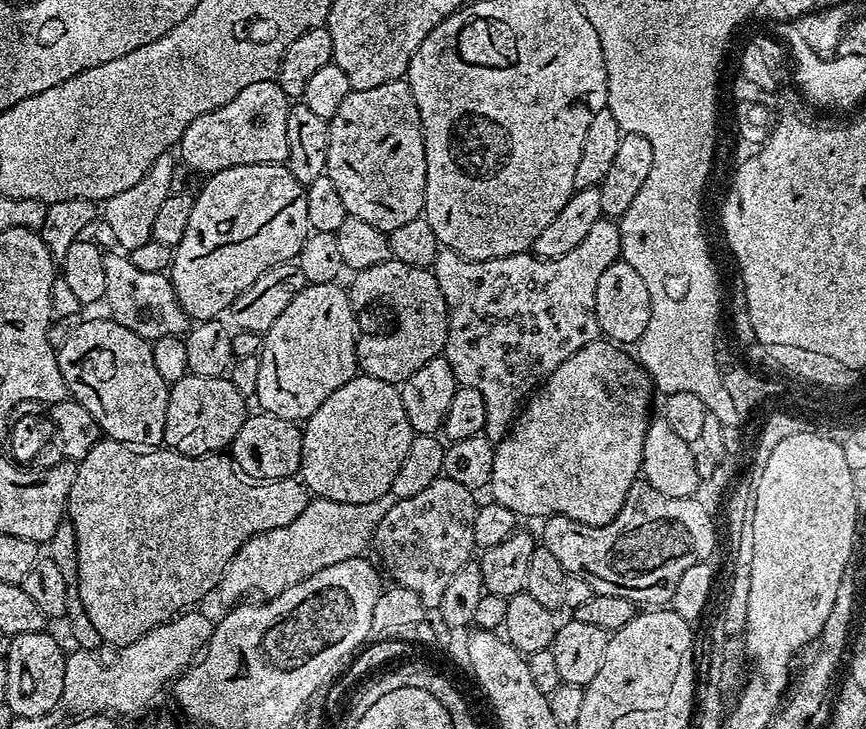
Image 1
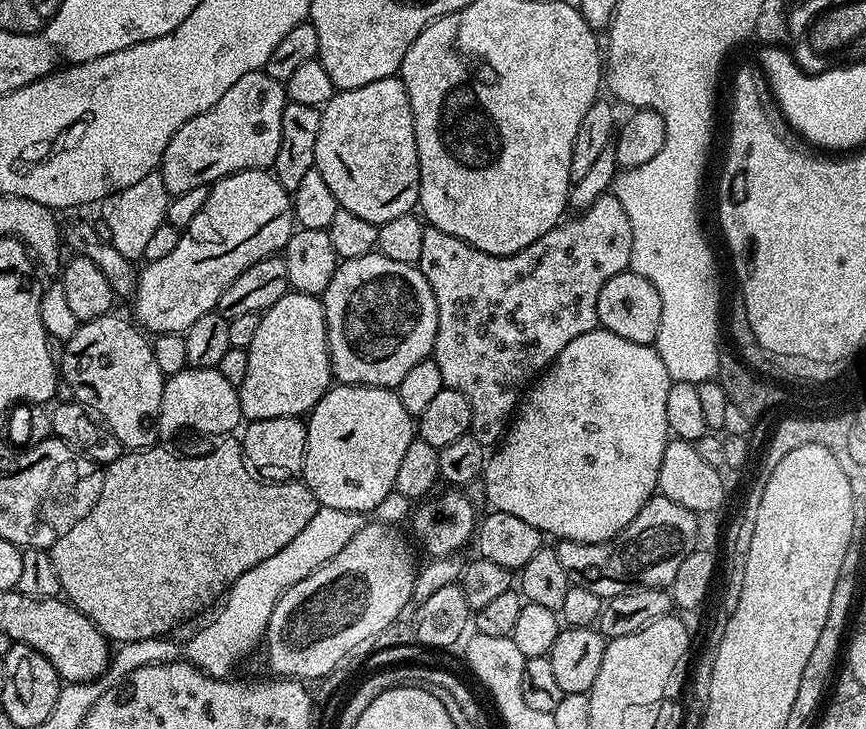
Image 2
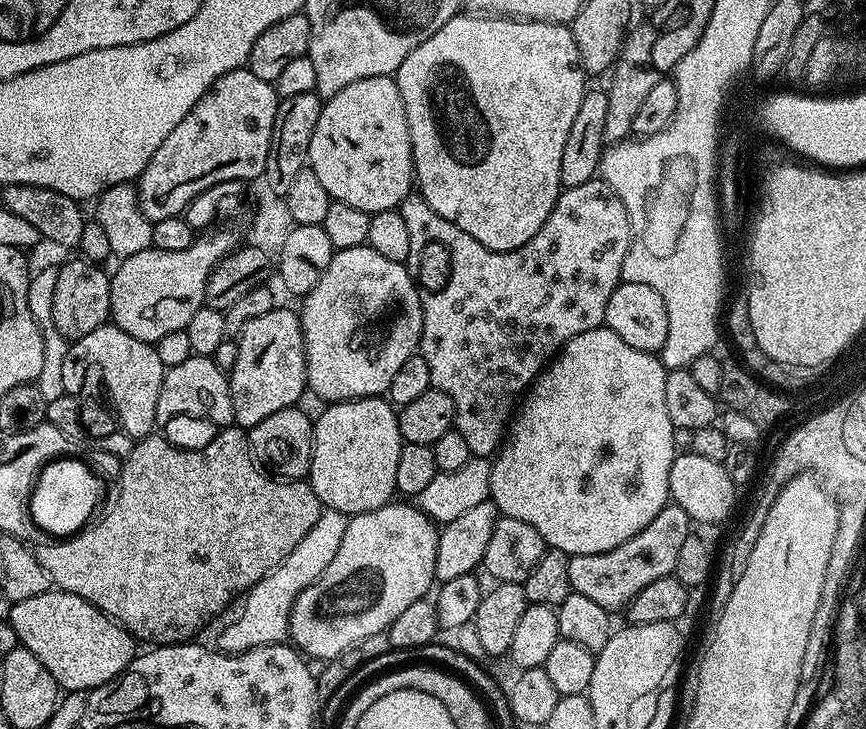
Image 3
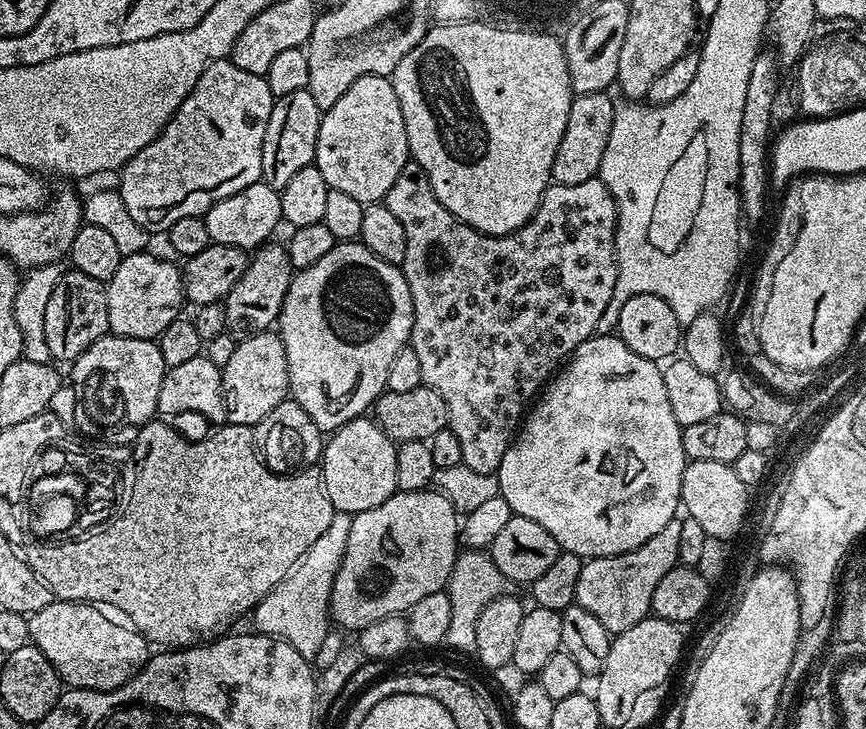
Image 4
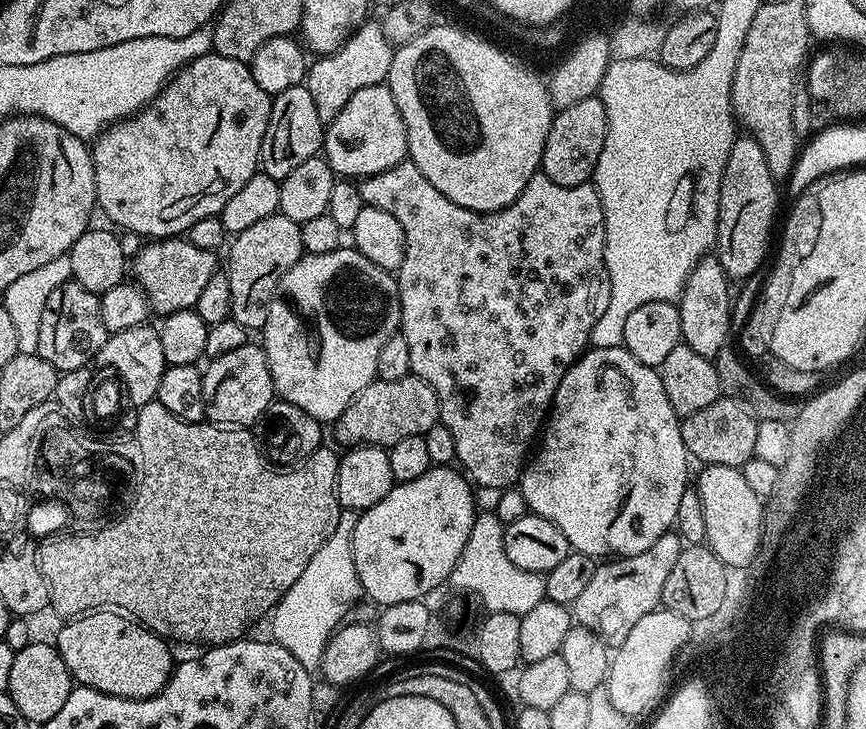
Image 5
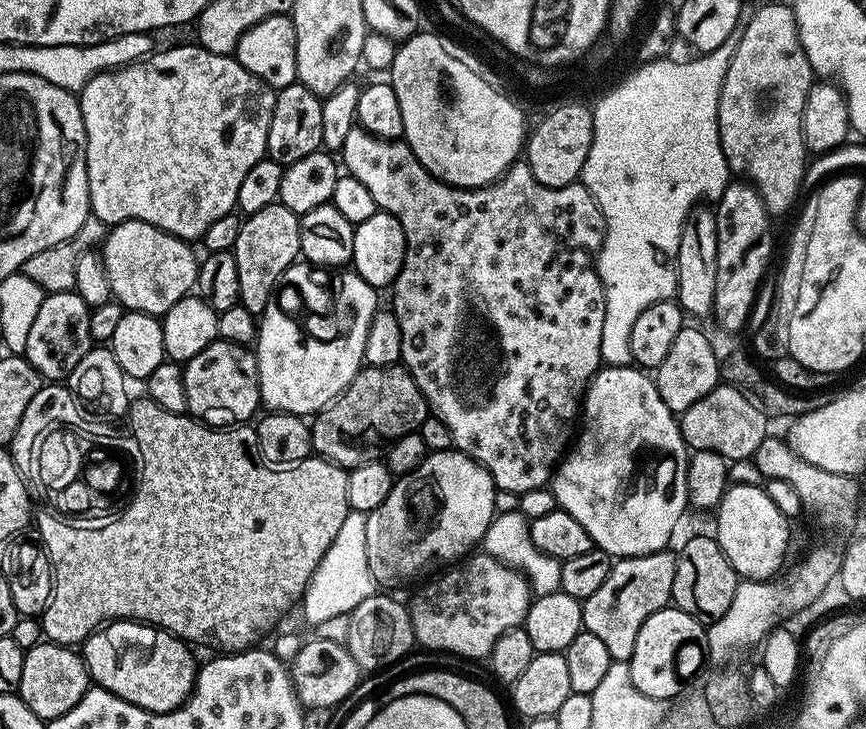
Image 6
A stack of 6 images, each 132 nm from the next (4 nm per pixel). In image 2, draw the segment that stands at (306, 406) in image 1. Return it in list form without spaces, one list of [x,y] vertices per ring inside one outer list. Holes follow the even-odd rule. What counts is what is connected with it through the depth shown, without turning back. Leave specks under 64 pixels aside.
[[[290,290],[278,298],[262,313],[254,342],[246,351],[246,382],[238,386],[240,414],[245,421],[303,417],[333,387],[324,301],[320,296]]]

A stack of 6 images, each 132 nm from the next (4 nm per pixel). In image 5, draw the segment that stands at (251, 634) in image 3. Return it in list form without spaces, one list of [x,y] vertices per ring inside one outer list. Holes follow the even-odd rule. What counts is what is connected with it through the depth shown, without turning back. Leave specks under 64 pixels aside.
[[[349,508],[343,509],[338,518],[338,526],[334,526],[334,534],[318,546],[314,558],[306,565],[306,570],[286,590],[283,598],[276,603],[270,613],[272,620],[271,639],[281,644],[306,670],[315,673],[319,669],[322,654],[328,645],[328,637],[343,625],[343,616],[361,599],[362,589],[358,570],[354,566],[352,539],[358,513]]]

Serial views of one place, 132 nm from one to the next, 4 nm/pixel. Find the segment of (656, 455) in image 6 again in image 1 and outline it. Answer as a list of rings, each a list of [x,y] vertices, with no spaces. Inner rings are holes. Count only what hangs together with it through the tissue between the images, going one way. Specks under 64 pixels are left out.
[[[597,338],[582,346],[578,354],[570,354],[535,389],[508,435],[496,444],[490,485],[495,503],[514,510],[520,518],[565,516],[590,526],[608,524],[619,514],[644,466],[644,439],[650,423],[648,403],[654,397],[648,373],[640,367],[635,355],[627,356],[624,352],[627,351],[621,345]]]

